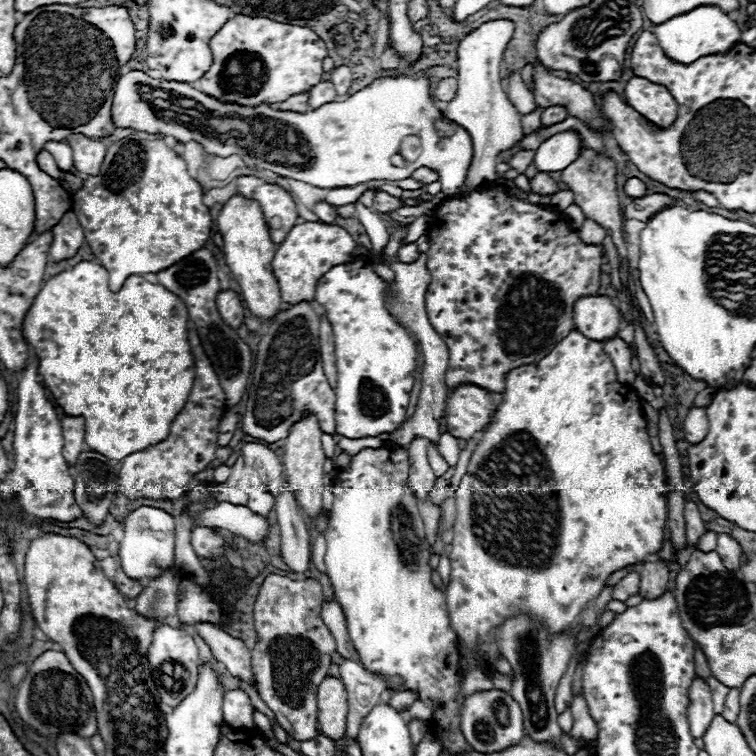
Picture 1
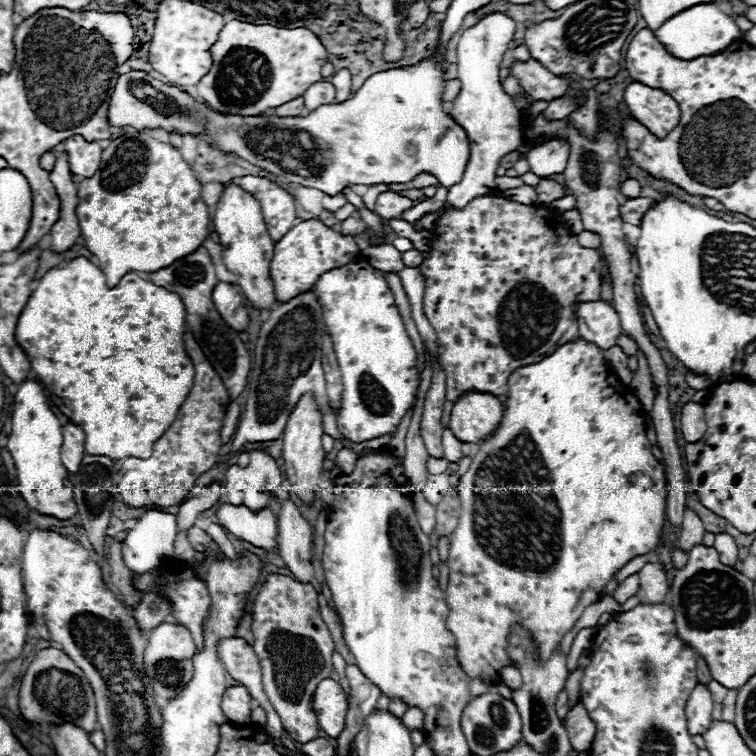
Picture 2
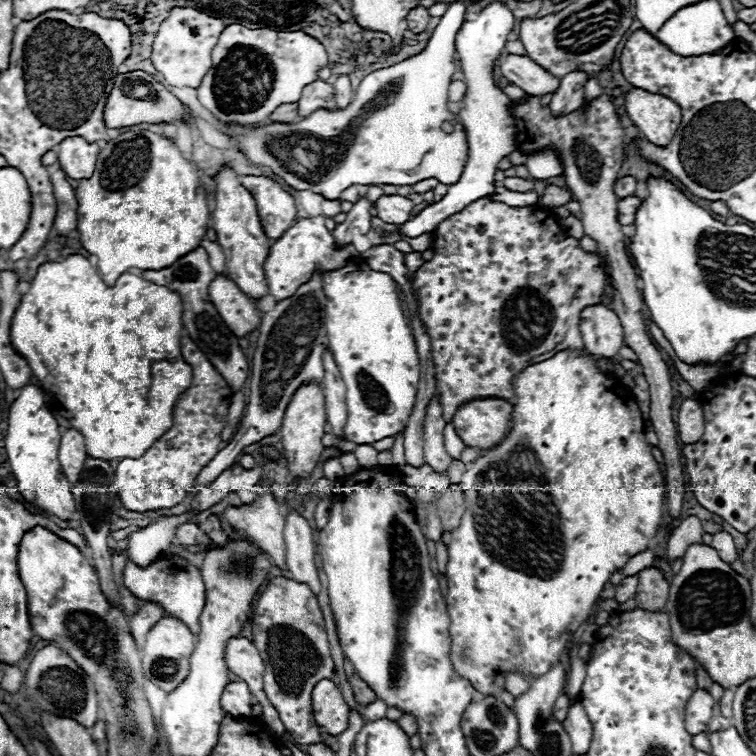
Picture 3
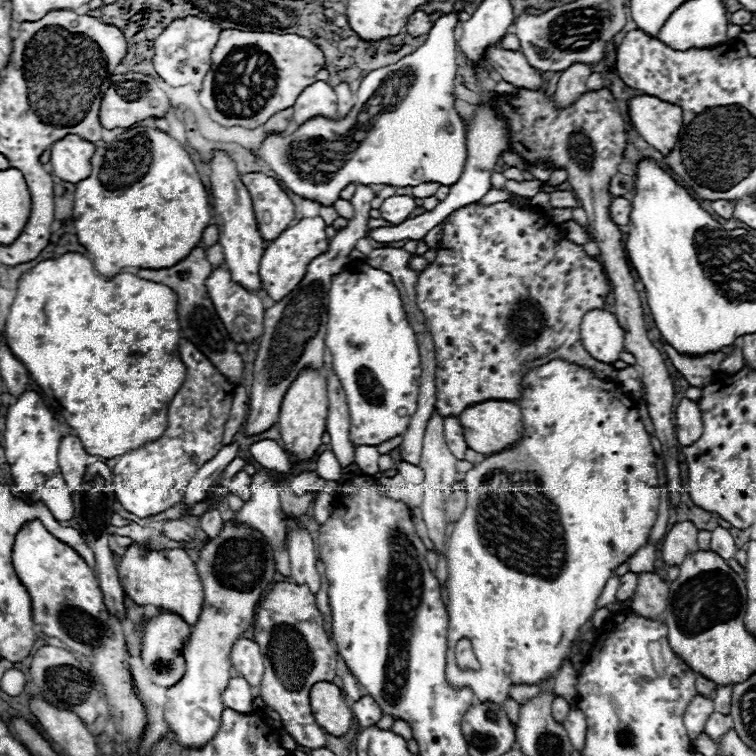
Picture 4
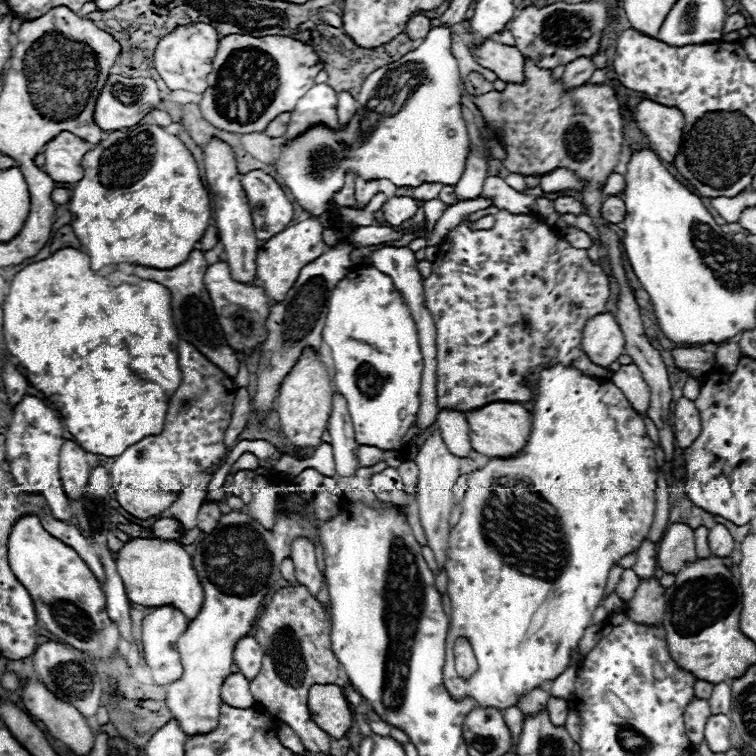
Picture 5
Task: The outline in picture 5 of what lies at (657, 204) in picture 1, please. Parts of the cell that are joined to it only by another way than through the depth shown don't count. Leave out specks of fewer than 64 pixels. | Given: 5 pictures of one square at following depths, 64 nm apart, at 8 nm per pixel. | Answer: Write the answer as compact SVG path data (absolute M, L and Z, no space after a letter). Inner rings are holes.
M610 196L604 202L604 206L602 206L602 216L610 224L624 222L624 216L626 216L626 204L624 204L624 200L620 196Z

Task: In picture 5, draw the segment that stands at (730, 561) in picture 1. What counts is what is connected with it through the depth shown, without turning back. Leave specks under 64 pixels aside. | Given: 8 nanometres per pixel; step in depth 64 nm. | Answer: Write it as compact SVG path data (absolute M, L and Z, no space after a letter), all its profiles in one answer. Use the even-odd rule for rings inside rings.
M716 524L714 528L710 528L708 546L710 546L710 550L712 550L714 556L728 558L732 554L732 550L734 550L734 540L732 540L730 532L722 524Z

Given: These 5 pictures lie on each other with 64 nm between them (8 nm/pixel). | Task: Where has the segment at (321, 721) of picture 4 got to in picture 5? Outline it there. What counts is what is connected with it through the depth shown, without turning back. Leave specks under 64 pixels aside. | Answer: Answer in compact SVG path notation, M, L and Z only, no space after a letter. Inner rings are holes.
M314 684L308 692L312 720L332 738L344 738L354 722L354 712L336 684Z

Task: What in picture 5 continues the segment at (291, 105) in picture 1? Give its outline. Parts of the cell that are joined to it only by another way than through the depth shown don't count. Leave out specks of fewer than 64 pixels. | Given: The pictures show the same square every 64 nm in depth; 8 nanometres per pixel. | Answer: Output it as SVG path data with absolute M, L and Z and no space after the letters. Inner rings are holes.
M284 112L280 116L276 116L264 130L264 134L276 138L276 136L284 136L286 130L288 130L288 122L290 122L290 112Z

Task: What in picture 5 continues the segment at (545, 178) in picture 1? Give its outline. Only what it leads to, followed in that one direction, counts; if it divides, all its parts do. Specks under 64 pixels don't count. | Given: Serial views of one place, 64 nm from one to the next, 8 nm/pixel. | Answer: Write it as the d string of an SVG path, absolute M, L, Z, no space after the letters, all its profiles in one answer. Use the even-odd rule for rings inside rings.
M558 196L552 204L554 204L556 212L572 212L572 214L584 212L584 206L578 200L574 200L572 196Z

